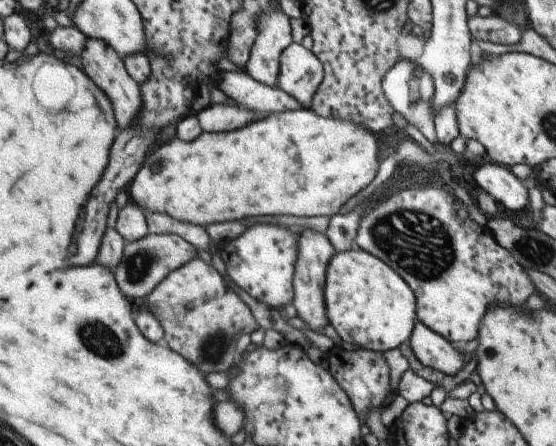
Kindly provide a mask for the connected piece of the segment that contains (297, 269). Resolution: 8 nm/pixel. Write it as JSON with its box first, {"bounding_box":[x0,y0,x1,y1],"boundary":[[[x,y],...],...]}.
{"bounding_box":[292,228,336,333],"boundary":[[[305,228],[297,235],[296,258],[292,275],[294,293],[292,304],[297,312],[296,316],[300,317],[308,325],[308,328],[321,333],[321,328],[327,324],[322,296],[324,275],[327,262],[333,257],[336,251],[323,233]]]}

